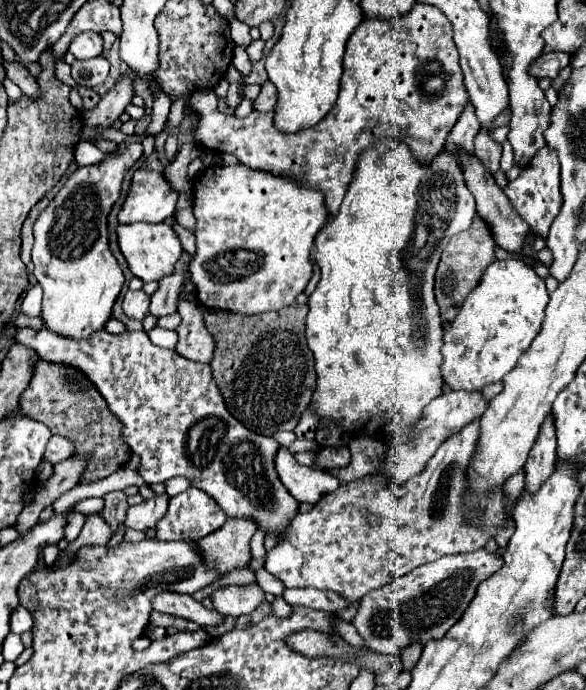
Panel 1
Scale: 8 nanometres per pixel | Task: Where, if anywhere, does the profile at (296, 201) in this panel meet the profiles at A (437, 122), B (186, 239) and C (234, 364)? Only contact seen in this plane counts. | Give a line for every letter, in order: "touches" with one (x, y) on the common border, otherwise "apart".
A: touches (289, 180)
B: touches (194, 244)
C: touches (249, 314)

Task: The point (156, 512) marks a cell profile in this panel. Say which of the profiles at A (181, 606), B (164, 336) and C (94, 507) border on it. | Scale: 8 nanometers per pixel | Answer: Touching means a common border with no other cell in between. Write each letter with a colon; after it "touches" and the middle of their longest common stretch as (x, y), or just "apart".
A: apart
B: apart
C: apart

